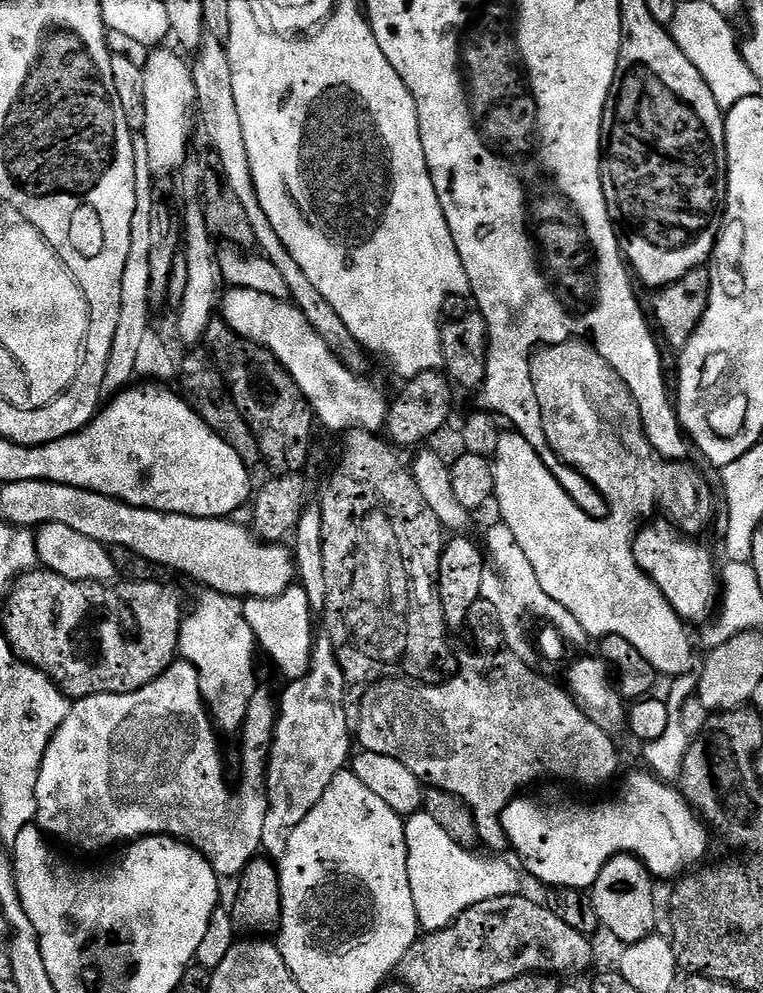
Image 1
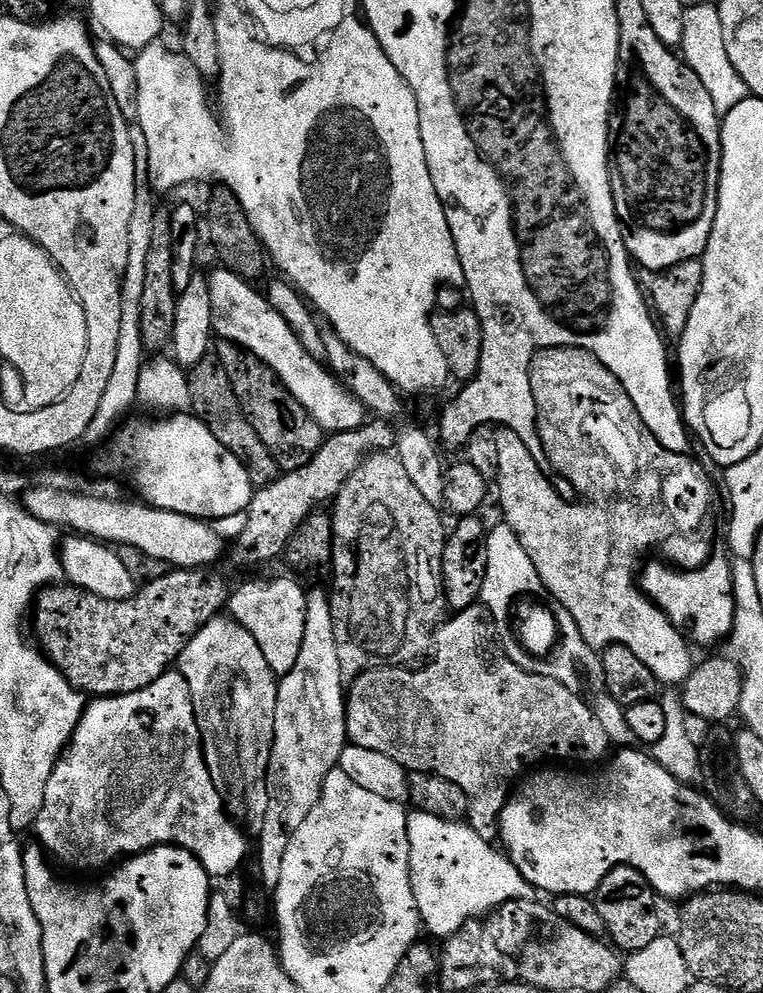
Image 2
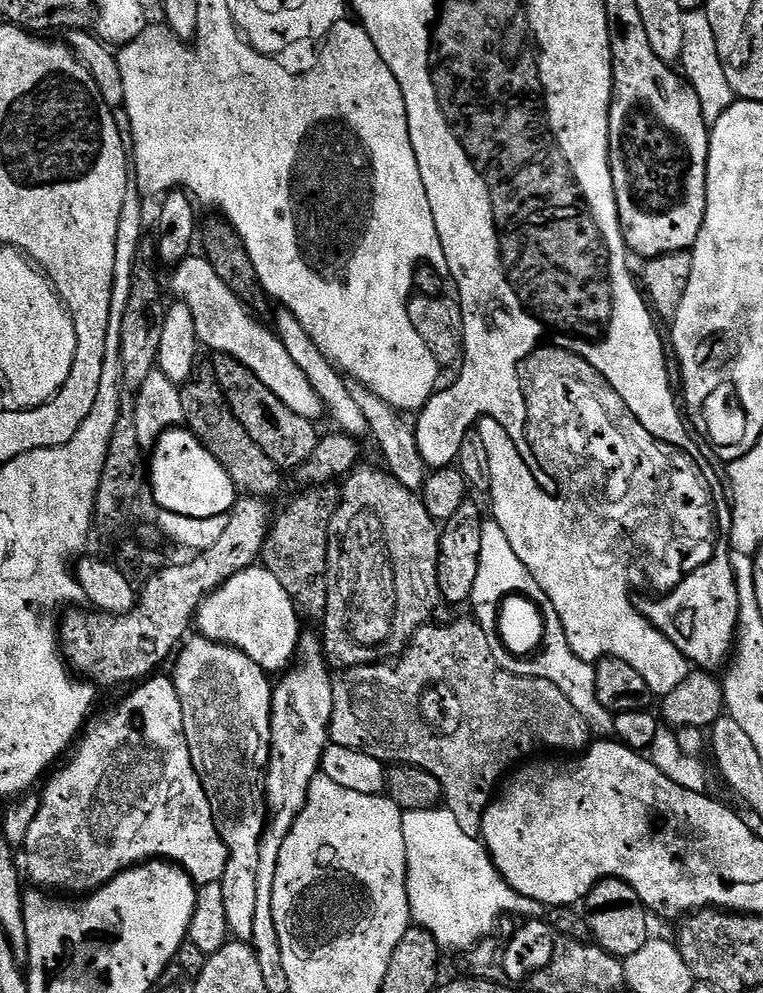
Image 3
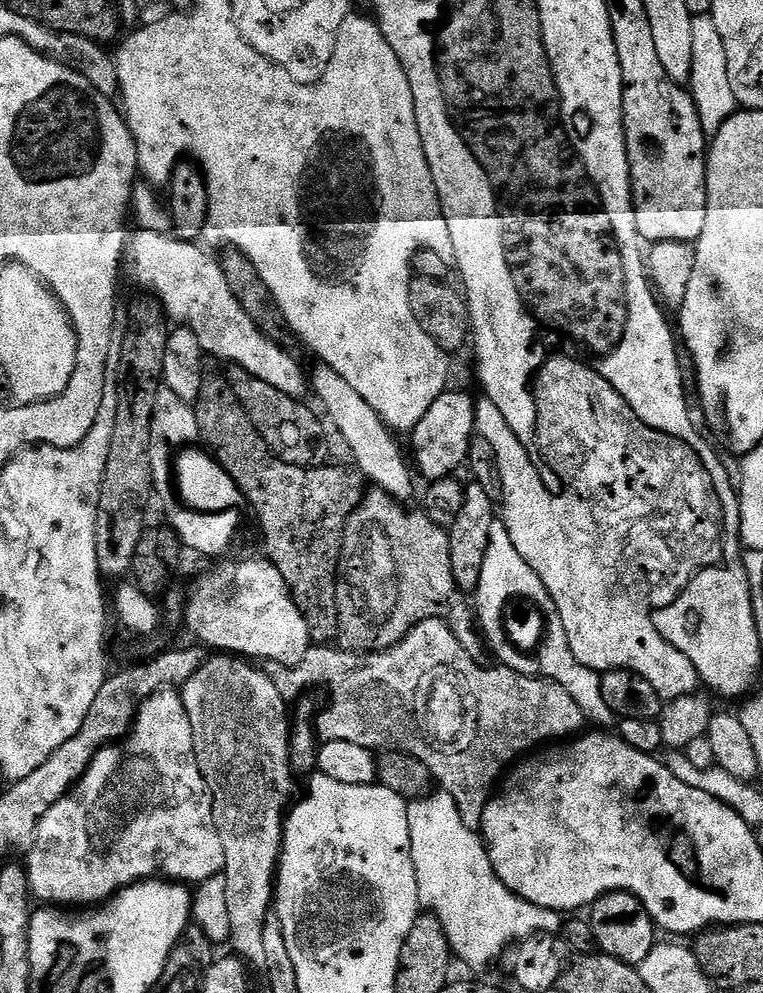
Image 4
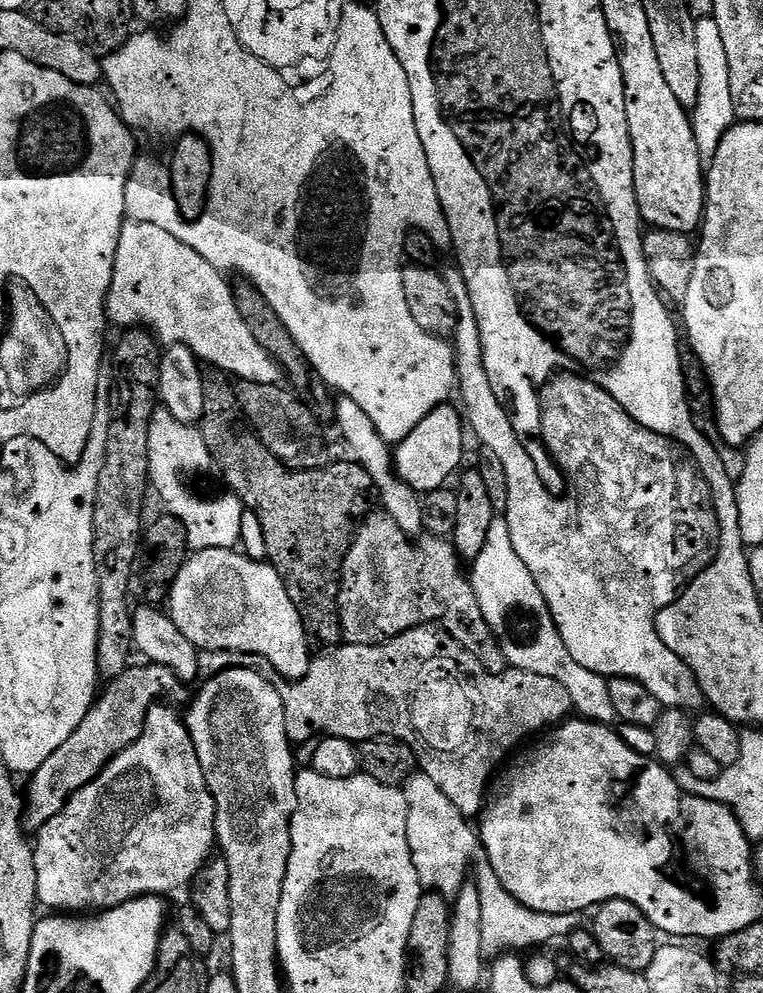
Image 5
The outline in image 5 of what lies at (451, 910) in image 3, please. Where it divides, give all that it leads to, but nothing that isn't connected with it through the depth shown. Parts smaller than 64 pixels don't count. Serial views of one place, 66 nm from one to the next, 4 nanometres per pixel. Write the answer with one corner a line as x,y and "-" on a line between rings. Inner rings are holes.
417,774
410,777
402,791
408,803
406,838
421,885
442,896
455,897
465,887
464,879
476,852
478,856
477,829
468,825
471,824
469,817
460,813
458,806
454,806
438,786
434,786
429,776
-
489,875
487,879
488,884
479,885
485,957
496,958
509,950
520,950
516,948
540,948
543,944
554,943
555,940
564,942
570,934
585,927
584,912
542,914
538,910
530,910
506,891
498,877

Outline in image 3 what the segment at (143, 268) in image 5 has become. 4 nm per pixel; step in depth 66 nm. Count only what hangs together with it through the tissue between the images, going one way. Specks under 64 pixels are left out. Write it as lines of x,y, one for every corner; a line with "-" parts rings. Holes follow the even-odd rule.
200,254
189,255
188,259
181,260
179,264
175,265
173,272
176,272
172,276
172,288
176,291
175,299
183,302
194,314
196,339
205,349
213,348
213,353
232,356
238,362
242,362
262,383
270,386
270,390
274,390
274,394
278,394
278,398
282,398
282,402
286,402
286,406
290,406
290,410
294,410
294,414
313,422
319,421
320,415
325,415
325,404
312,389
306,374
298,368
298,362
292,354
291,347
287,343
283,344
266,325
256,321
259,319
253,315
248,305
232,291
230,286
226,286
226,282
222,282
222,278
218,278
214,266
208,259

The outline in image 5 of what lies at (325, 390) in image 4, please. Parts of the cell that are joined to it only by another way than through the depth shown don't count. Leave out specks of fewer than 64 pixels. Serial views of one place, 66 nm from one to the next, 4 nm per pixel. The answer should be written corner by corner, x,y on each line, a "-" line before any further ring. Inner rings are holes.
343,398
336,400
336,423
335,427
340,428
344,435
344,440
348,443
348,448
352,451
351,459
357,464
361,464
370,474
372,487
378,493
378,500
381,500
383,511
388,513
394,522
407,536
416,538
424,532
424,523
422,522
422,496
421,493
415,492
413,488
400,479
396,474
394,467
394,452
390,447
389,441
384,440
378,430
374,430
374,422
366,418
366,413
362,411
362,406
358,406
352,400

